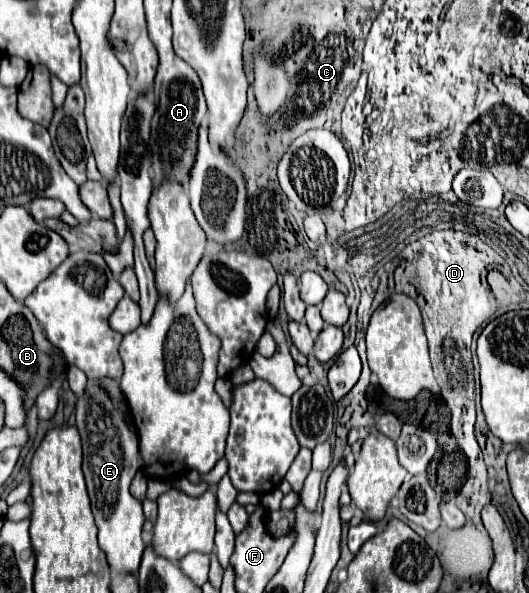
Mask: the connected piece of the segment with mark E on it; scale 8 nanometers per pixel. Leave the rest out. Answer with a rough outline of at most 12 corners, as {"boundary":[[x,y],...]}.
{"boundary":[[96,379],[76,399],[82,471],[112,573],[146,547],[124,401]]}

